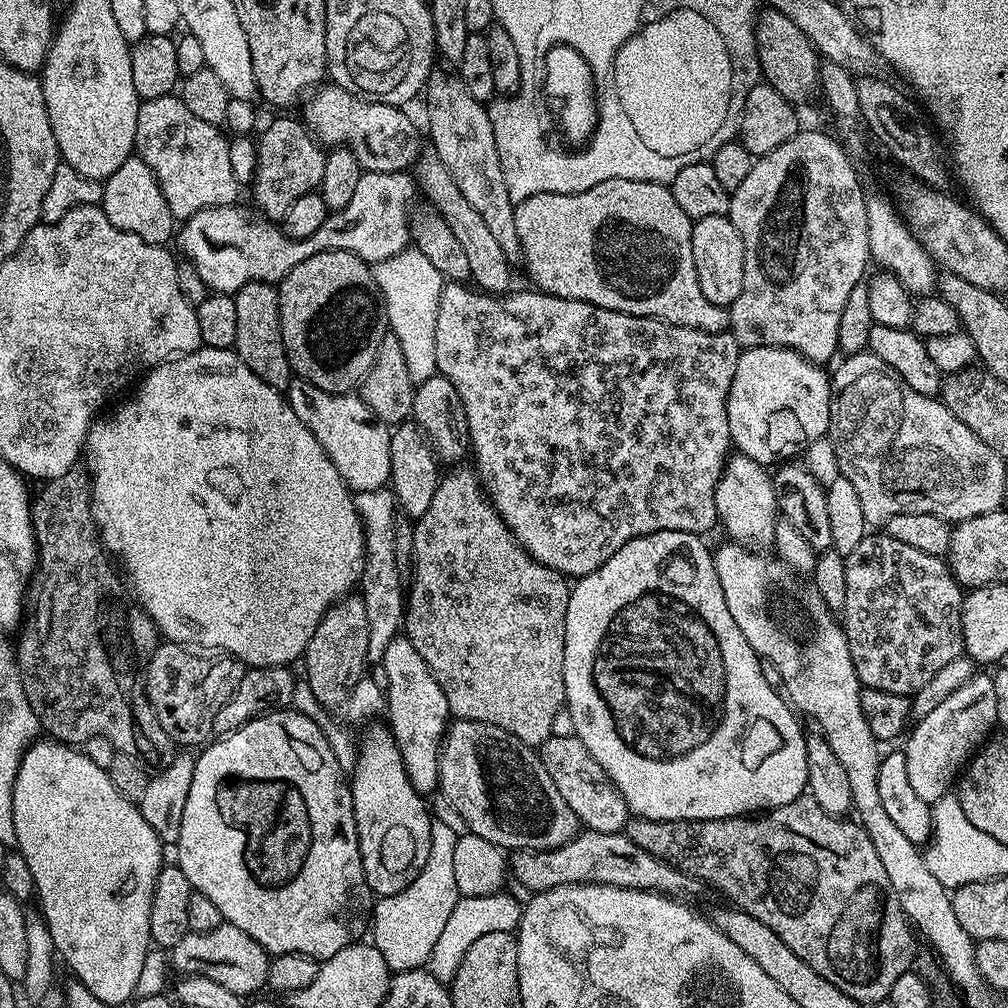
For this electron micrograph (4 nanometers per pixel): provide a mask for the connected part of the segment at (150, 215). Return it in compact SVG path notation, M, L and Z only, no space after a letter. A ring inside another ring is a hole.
M133 154L110 174L108 180L103 181L103 192L99 207L103 208L106 218L118 230L126 230L130 234L138 234L142 242L151 244L167 245L168 239L174 236L174 218L170 214L170 206L166 206L166 198L162 198L162 190L146 162L142 162L140 157Z

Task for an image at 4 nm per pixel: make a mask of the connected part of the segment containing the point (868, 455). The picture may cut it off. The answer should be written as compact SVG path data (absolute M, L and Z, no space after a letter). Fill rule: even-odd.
M870 351L845 356L830 379L832 405L827 439L834 446L840 475L854 485L858 498L862 498L862 514L866 514L869 525L887 525L894 514L934 514L949 522L959 522L997 511L1003 505L1000 503L1004 500L1005 460L990 450L970 426L954 418L943 400L910 390L894 369Z

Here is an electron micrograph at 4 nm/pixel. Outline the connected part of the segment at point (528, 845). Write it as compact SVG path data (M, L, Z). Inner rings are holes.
M456 720L449 723L440 749L438 792L462 814L471 835L486 838L486 842L494 842L505 850L560 848L582 831L580 819L574 810L570 810L570 806L566 806L566 798L562 798L558 786L554 786L554 778L546 774L546 766L542 766L539 751L514 738L514 734L486 722Z

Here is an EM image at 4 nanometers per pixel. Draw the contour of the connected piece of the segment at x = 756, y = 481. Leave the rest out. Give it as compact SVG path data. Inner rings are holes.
M739 454L729 455L716 487L714 502L719 527L728 531L729 541L753 550L764 550L771 545L778 509L772 477L765 465Z

